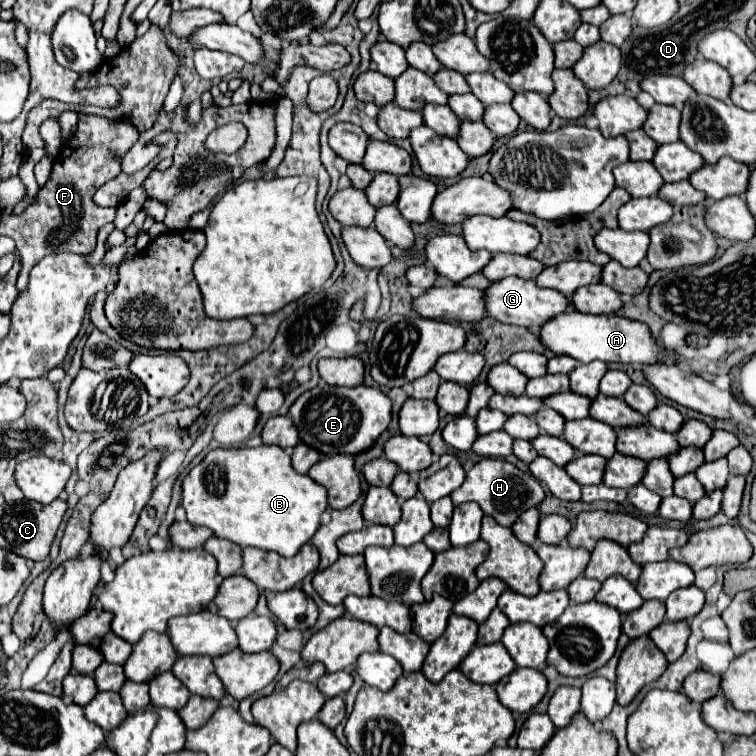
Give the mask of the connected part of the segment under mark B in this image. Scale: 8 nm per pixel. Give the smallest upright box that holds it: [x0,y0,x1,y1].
[182,445,328,557]

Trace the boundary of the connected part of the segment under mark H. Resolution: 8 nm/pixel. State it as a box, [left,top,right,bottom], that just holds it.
[450,459,544,527]

